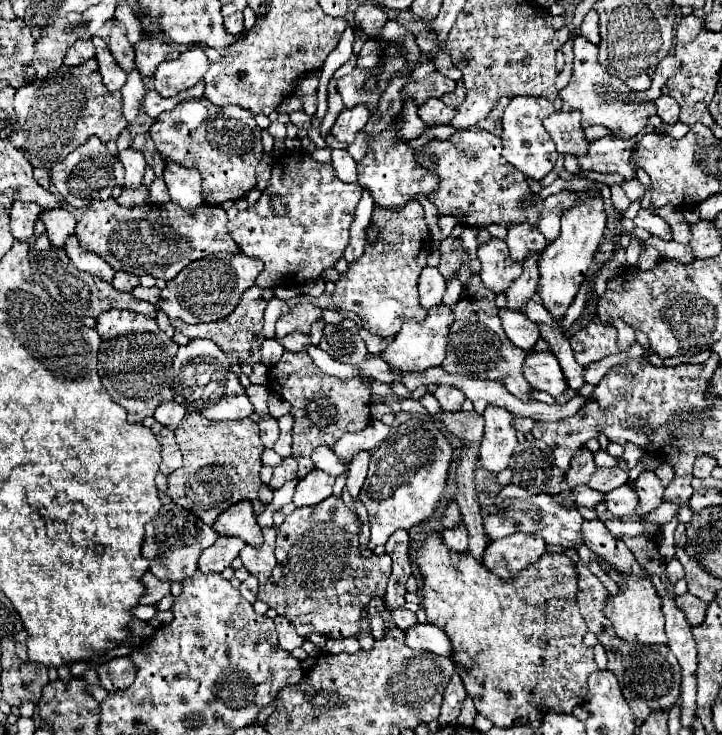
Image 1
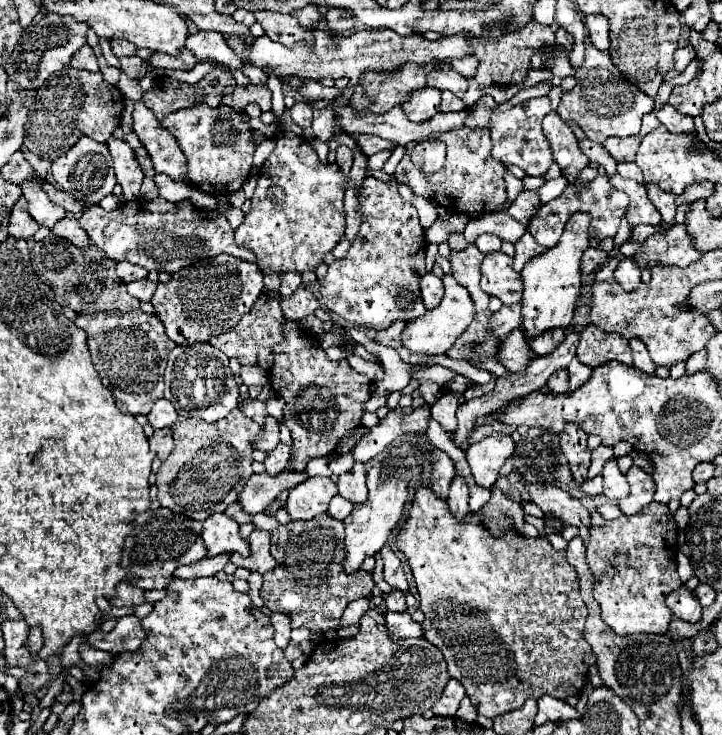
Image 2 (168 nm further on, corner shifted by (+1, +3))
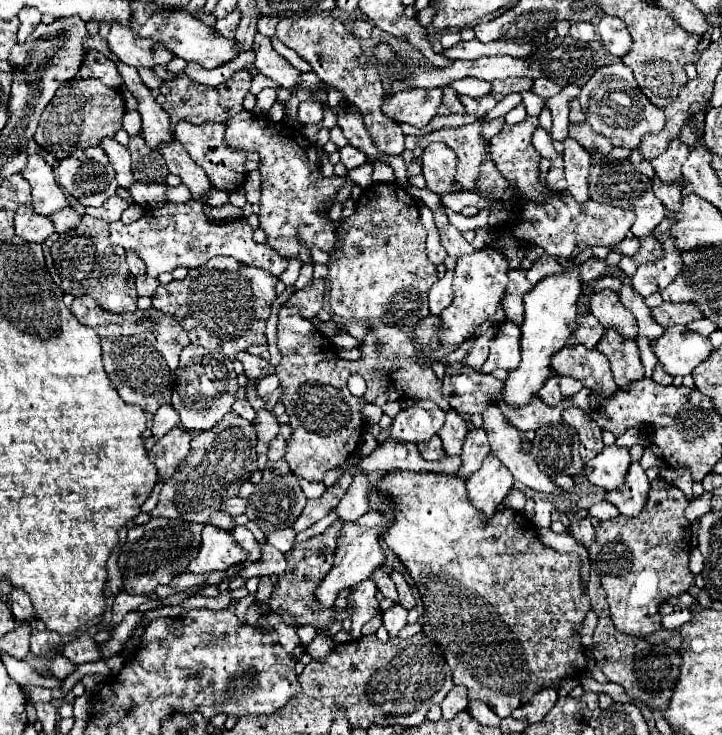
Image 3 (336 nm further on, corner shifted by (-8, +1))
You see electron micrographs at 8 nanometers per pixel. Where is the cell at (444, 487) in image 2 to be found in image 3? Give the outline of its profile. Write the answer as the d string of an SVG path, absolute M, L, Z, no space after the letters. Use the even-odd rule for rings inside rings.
M439 435L431 437L429 443L417 445L417 449L419 449L419 453L421 453L423 459L441 459L441 457L445 457L445 451L443 451L443 445L439 441Z

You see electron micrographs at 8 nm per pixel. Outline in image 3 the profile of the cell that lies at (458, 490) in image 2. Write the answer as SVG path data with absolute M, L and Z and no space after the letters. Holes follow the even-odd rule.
M471 427L463 445L463 467L459 469L459 477L467 479L467 473L473 473L475 469L479 469L479 465L483 463L485 455L489 453L489 441L487 441L487 433L483 433L481 427Z

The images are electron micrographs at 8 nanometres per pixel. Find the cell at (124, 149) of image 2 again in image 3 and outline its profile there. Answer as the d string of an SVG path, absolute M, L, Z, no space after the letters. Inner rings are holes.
M115 139L101 141L101 147L107 153L107 157L109 157L109 161L115 169L119 185L121 187L131 185L133 183L133 173L131 173L131 155L129 155L129 151L123 145L119 145Z

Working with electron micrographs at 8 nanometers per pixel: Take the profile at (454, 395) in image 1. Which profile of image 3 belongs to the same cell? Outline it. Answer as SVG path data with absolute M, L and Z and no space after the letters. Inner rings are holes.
M447 411L447 421L445 421L443 429L439 431L443 449L447 455L461 455L461 447L463 447L467 431L469 431L467 421L463 421L457 415L457 411Z

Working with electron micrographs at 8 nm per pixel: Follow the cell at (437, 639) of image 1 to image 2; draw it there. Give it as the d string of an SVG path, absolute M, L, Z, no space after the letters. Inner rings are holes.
M386 613L386 627L388 627L388 631L394 633L398 639L424 637L422 623L414 621L408 613Z

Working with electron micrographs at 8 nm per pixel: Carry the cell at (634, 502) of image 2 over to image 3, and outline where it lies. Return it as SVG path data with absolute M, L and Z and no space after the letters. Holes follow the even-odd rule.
M633 461L625 475L625 487L605 491L605 501L615 505L621 515L635 517L643 509L643 501L647 501L647 489L651 489L651 483L645 475L645 469Z

